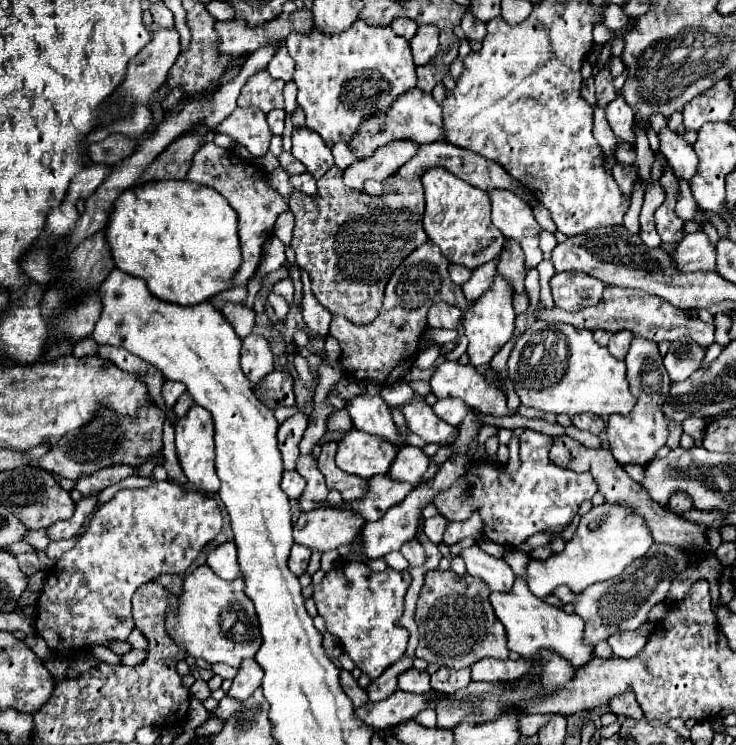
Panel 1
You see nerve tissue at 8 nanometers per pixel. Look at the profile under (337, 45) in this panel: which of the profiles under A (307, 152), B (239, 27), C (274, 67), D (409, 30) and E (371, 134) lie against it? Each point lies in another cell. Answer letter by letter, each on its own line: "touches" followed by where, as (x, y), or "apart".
A: touches (315, 133)
B: touches (297, 33)
C: touches (292, 59)
D: touches (398, 34)
E: touches (379, 110)

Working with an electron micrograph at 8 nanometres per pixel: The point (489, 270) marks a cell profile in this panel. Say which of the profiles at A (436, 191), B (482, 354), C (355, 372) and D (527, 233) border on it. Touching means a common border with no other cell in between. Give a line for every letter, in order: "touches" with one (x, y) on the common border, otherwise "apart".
A: touches (485, 263)
B: touches (485, 291)
C: touches (463, 295)
D: apart

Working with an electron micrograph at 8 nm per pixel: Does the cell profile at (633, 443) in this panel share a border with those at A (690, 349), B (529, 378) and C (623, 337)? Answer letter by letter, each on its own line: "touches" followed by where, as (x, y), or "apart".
A: touches (666, 370)
B: touches (629, 392)
C: touches (628, 348)

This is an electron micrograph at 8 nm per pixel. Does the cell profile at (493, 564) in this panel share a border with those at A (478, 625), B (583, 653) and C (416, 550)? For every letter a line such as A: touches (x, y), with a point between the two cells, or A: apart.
A: touches (482, 579)
B: touches (509, 589)
C: apart

